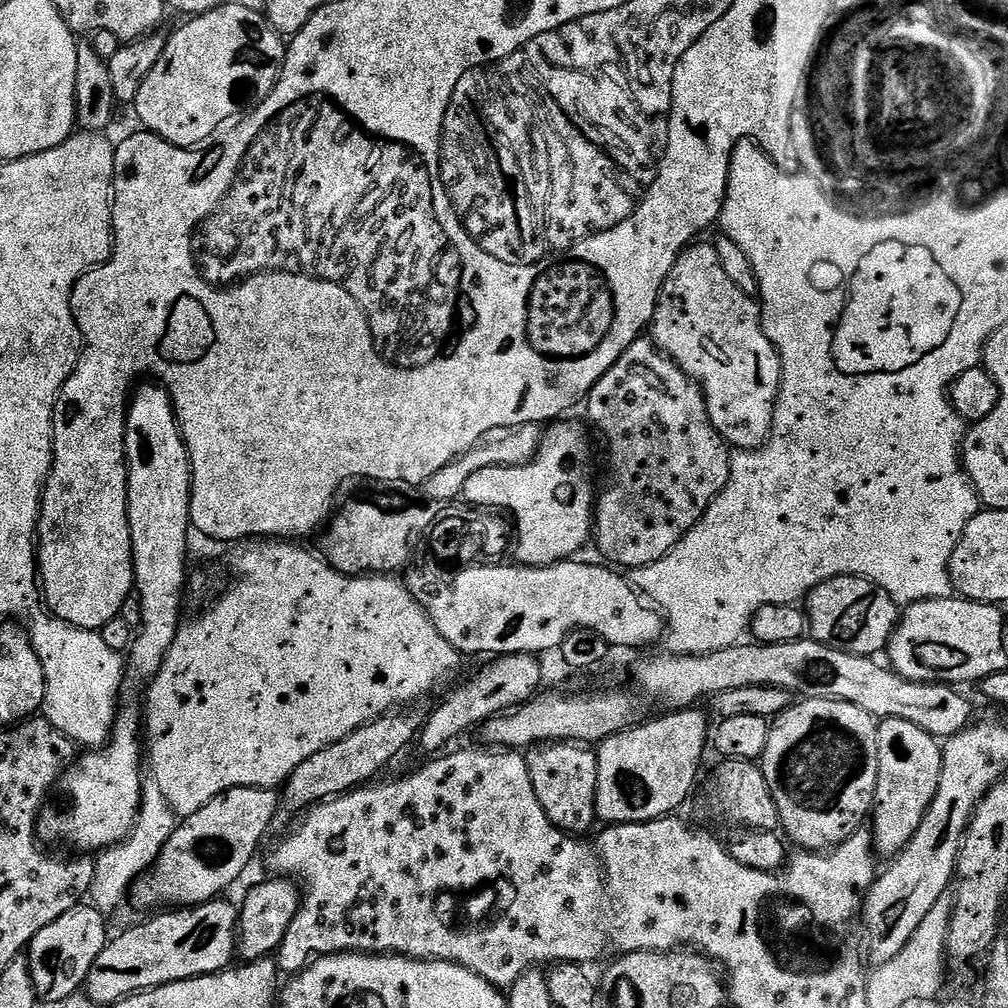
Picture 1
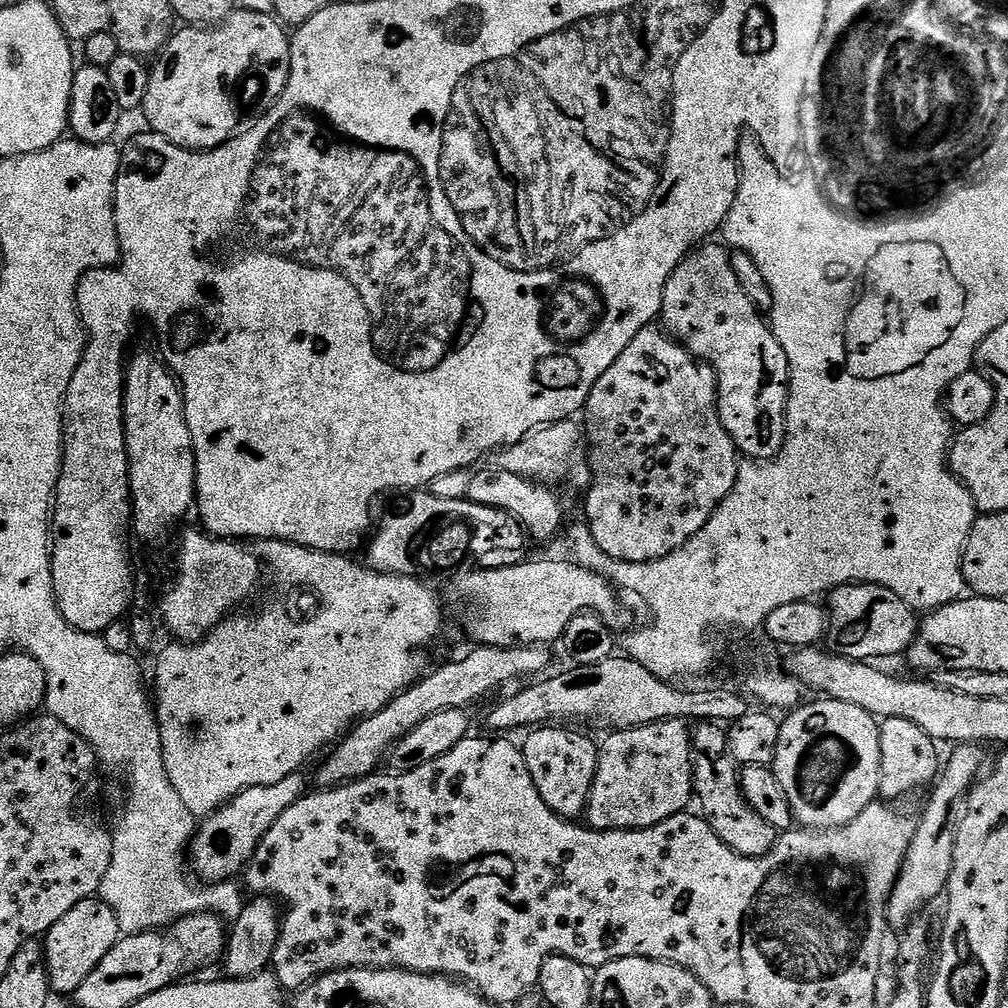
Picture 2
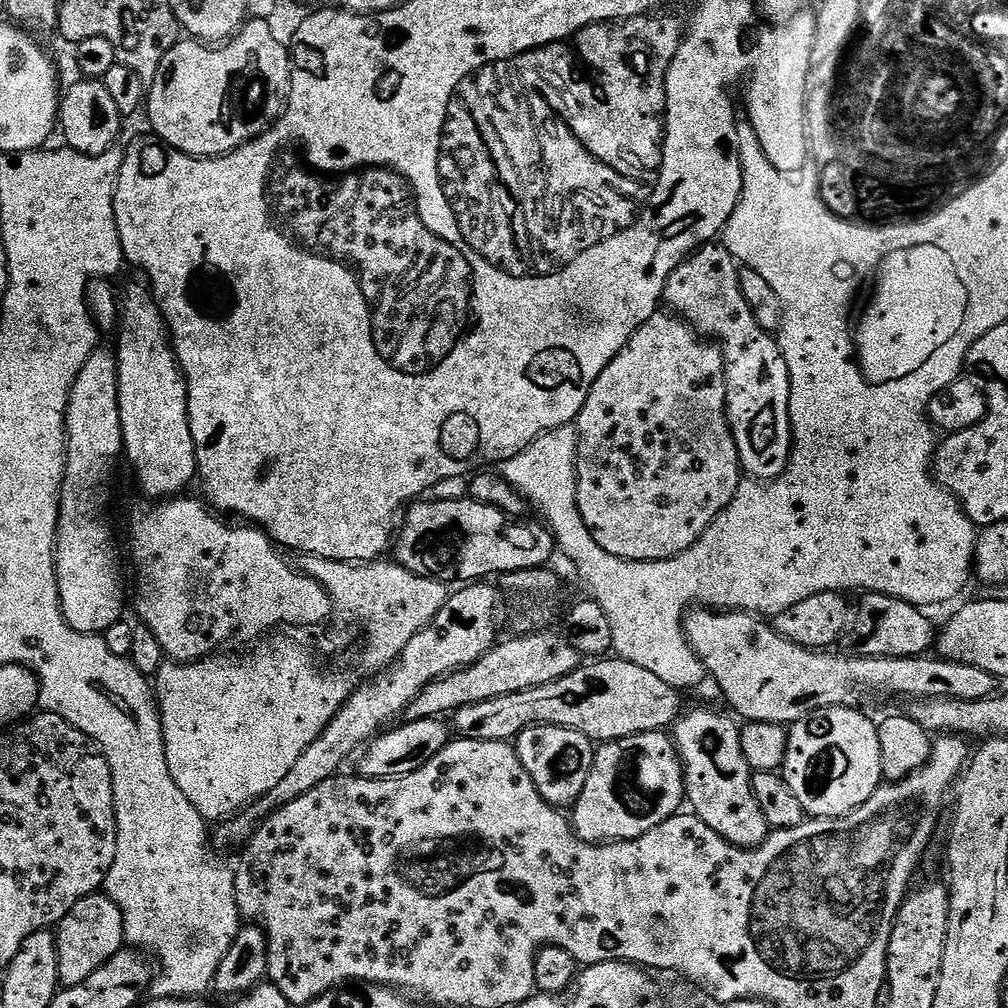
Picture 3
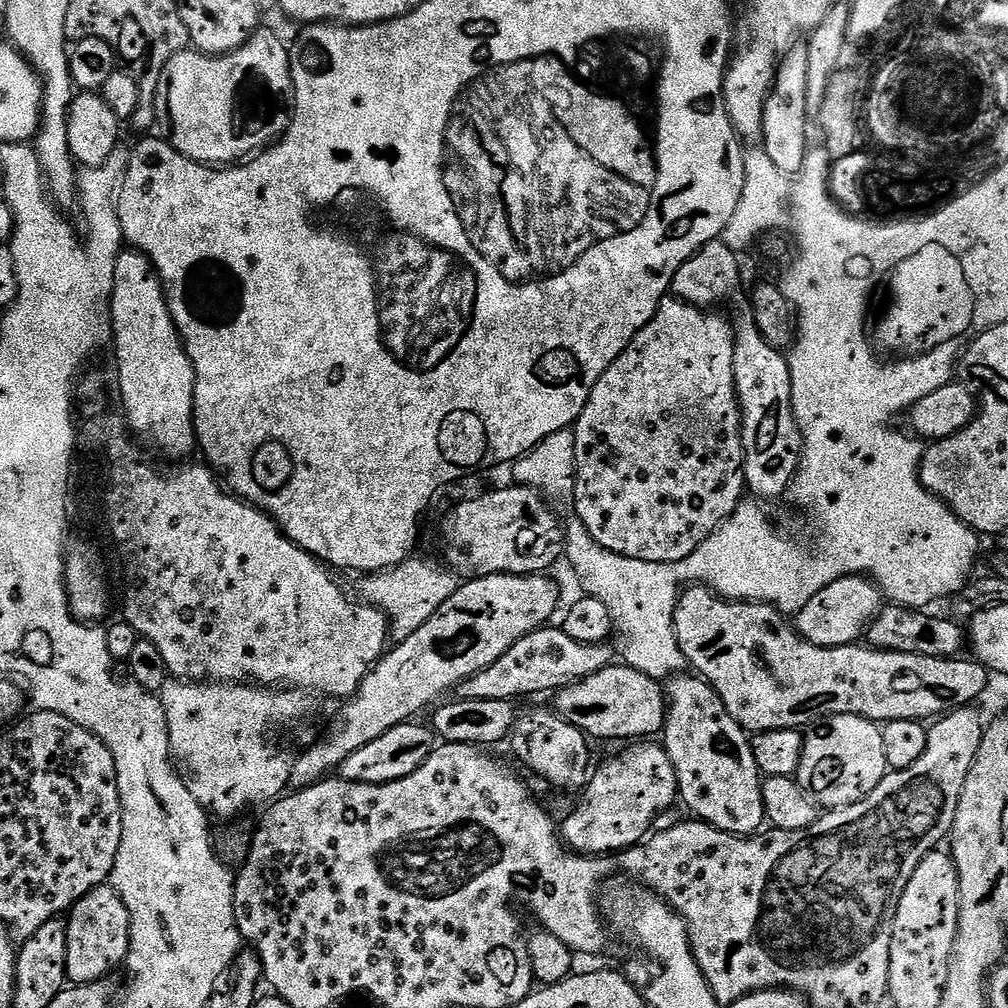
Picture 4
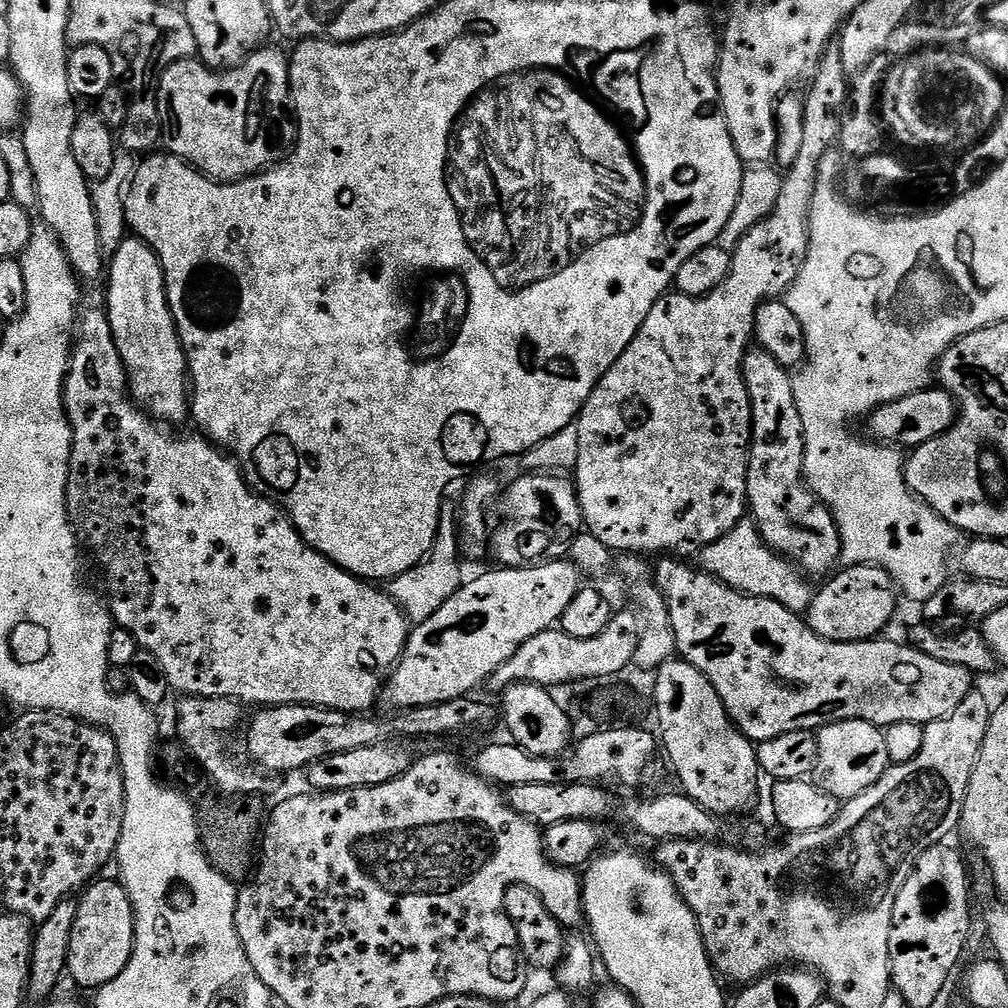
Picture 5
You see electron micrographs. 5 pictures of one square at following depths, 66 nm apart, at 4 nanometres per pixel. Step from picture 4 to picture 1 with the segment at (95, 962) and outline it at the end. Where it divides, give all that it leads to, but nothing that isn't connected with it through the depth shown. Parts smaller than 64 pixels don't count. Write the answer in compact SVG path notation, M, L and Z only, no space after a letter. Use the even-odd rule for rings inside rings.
M77 906L66 910L62 918L50 922L46 930L38 934L26 949L30 974L34 978L34 990L41 1001L68 1000L76 991L85 987L98 954L107 946L110 939L105 913L95 906Z

